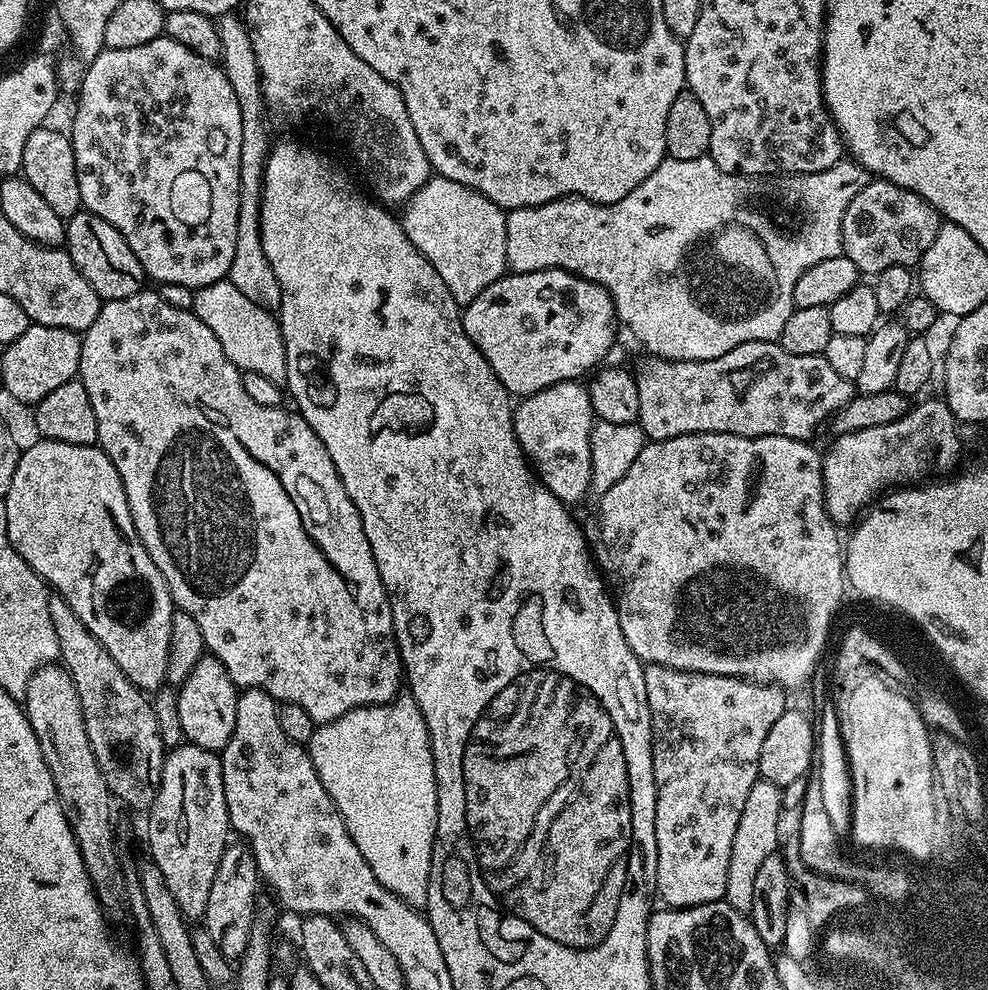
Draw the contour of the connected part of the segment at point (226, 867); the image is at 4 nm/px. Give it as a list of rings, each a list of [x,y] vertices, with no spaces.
[[[243,842],[229,843],[218,862],[218,874],[214,874],[214,886],[210,886],[210,898],[206,898],[206,910],[202,924],[214,938],[218,950],[229,962],[239,961],[250,942],[252,925],[257,923],[256,887],[261,887],[260,872],[256,869],[254,854]]]

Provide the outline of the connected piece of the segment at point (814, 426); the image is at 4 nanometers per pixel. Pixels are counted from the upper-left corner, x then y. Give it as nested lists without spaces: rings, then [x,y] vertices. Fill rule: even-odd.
[[[770,340],[734,346],[722,358],[683,360],[649,355],[647,359],[634,368],[634,375],[638,386],[638,423],[649,441],[678,438],[682,434],[721,432],[735,436],[785,436],[808,442],[854,395],[853,381],[835,372],[822,354],[790,354],[778,342]]]

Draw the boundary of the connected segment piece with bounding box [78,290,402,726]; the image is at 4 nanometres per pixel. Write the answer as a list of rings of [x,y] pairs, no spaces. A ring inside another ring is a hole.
[[[141,290],[138,294],[130,294],[130,298],[105,300],[101,303],[98,318],[94,318],[92,325],[82,333],[78,378],[86,386],[86,394],[90,394],[90,406],[94,406],[94,418],[98,422],[96,444],[108,455],[110,462],[114,462],[114,470],[118,470],[118,474],[122,478],[122,486],[126,490],[126,498],[132,511],[132,521],[136,527],[136,536],[142,542],[146,554],[150,554],[154,566],[158,566],[162,578],[166,578],[166,586],[172,595],[173,605],[179,611],[190,614],[190,618],[194,618],[194,622],[198,622],[198,630],[202,630],[205,649],[211,655],[216,656],[218,662],[222,662],[222,666],[226,666],[226,674],[230,674],[237,689],[257,688],[270,694],[280,704],[302,706],[302,710],[306,710],[306,714],[310,714],[310,718],[317,726],[334,722],[334,718],[342,718],[342,714],[355,708],[365,708],[371,704],[389,704],[396,699],[402,688],[402,665],[400,651],[396,645],[394,618],[390,610],[390,602],[386,590],[382,586],[382,578],[378,574],[378,566],[374,562],[374,554],[370,550],[370,542],[366,538],[366,530],[362,530],[362,518],[358,514],[354,502],[346,494],[346,486],[342,486],[342,478],[338,478],[338,470],[334,466],[334,462],[330,462],[330,454],[326,454],[326,446],[322,446],[322,438],[318,438],[318,434],[314,434],[314,430],[310,430],[307,422],[300,417],[299,411],[287,412],[287,407],[284,406],[278,408],[258,406],[258,402],[254,402],[246,395],[246,390],[242,386],[242,372],[226,356],[226,351],[218,342],[214,330],[210,330],[210,326],[206,326],[206,322],[202,322],[202,318],[198,318],[195,312],[170,306],[169,302],[160,297],[159,291],[148,291]]]

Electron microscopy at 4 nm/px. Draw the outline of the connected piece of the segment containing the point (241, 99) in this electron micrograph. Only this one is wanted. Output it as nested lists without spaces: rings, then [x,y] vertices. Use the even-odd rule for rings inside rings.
[[[227,12],[224,15],[218,16],[215,21],[219,41],[222,43],[222,48],[220,50],[220,65],[223,72],[226,74],[227,81],[230,82],[231,89],[234,90],[242,117],[237,241],[234,246],[233,261],[230,264],[230,270],[228,271],[226,278],[232,285],[236,286],[237,289],[250,300],[250,302],[255,302],[258,306],[262,306],[263,309],[268,311],[276,312],[279,311],[281,306],[281,286],[274,275],[274,270],[270,266],[270,262],[266,259],[265,251],[262,250],[260,236],[261,190],[264,186],[265,158],[268,157],[268,150],[270,147],[270,139],[268,140],[268,132],[264,124],[264,116],[266,117],[264,93],[261,90],[260,75],[257,70],[257,60],[254,58],[253,44],[250,42],[247,25],[244,23],[243,19],[236,12]]]

